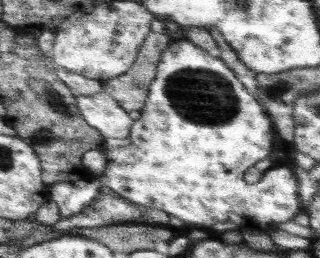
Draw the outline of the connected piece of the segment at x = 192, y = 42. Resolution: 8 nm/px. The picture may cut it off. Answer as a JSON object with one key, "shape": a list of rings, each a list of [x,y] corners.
{"shape":[[[184,26],[186,39],[172,38],[162,51],[157,73],[148,88],[144,108],[134,118],[128,138],[105,137],[99,148],[108,160],[104,175],[92,176],[88,181],[52,183],[49,199],[56,202],[57,219],[79,214],[98,196],[102,186],[111,188],[124,199],[146,208],[166,212],[180,218],[191,228],[208,230],[217,222],[232,222],[246,228],[270,234],[279,224],[292,221],[301,213],[298,183],[294,172],[286,166],[274,166],[265,171],[260,180],[248,184],[243,176],[246,169],[264,160],[272,150],[274,126],[256,96],[250,94],[234,72],[219,57],[220,49],[207,29]]]}

